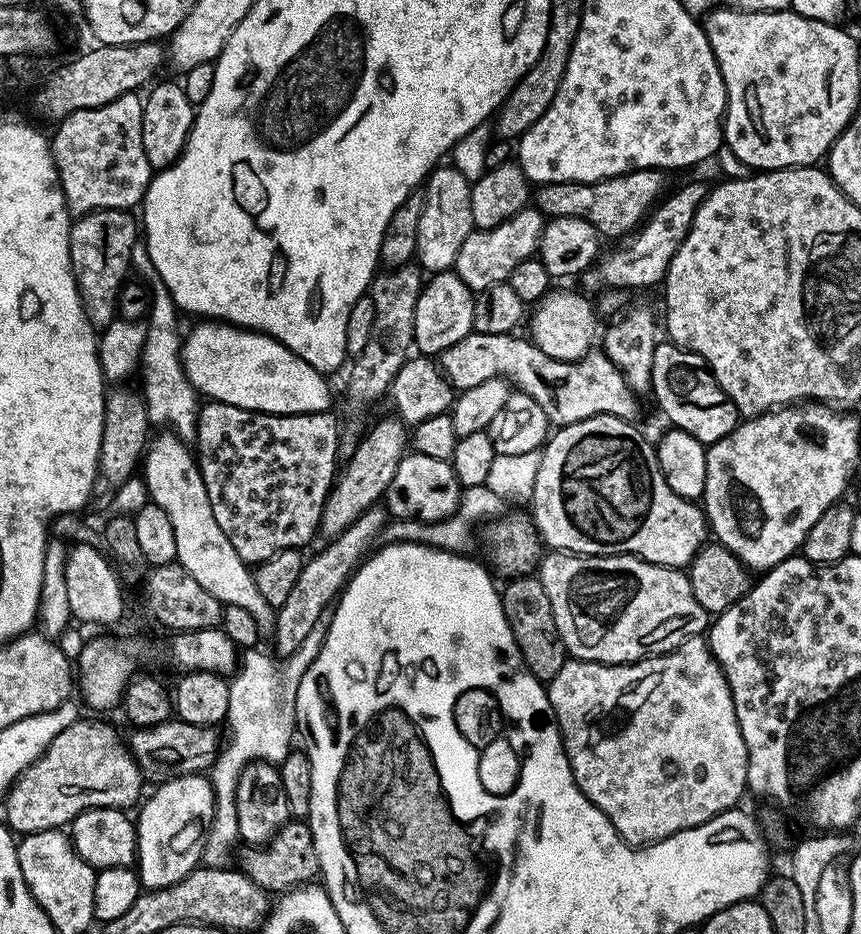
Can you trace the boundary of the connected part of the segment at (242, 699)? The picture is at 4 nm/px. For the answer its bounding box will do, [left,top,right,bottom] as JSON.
[202,612,332,867]

